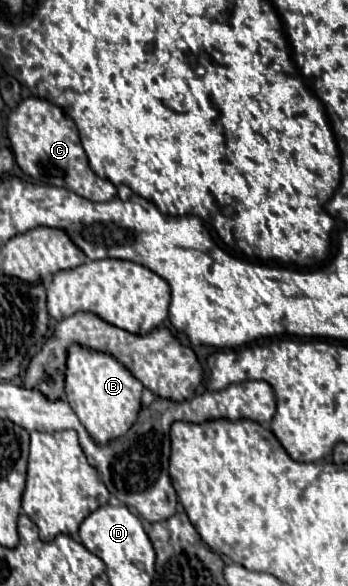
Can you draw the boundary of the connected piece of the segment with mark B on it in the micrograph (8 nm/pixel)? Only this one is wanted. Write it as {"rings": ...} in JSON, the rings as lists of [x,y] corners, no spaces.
{"rings":[[[79,344],[67,348],[65,366],[67,402],[95,442],[107,444],[111,438],[123,436],[131,428],[131,422],[135,422],[135,414],[139,414],[143,384],[111,354]]]}

